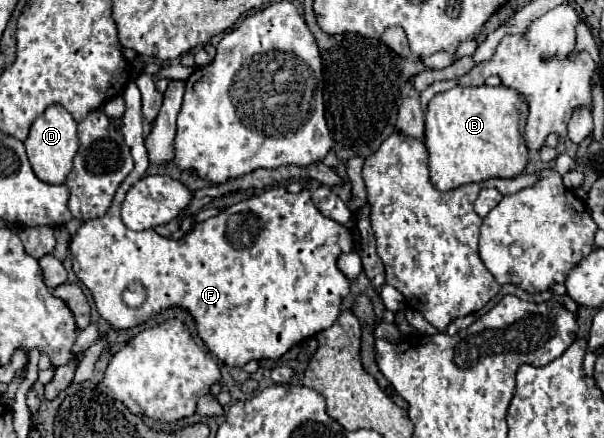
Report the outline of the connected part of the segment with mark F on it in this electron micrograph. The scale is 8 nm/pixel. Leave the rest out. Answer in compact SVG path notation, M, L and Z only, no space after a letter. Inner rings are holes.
M133 81L127 85L123 97L127 111L123 115L121 133L125 137L125 143L131 147L135 167L119 185L109 211L99 219L85 221L73 235L69 247L73 257L73 271L79 281L91 291L97 313L115 329L129 329L143 323L161 309L185 307L195 317L197 333L205 341L207 349L219 361L233 367L243 367L251 359L279 359L295 343L305 341L331 327L339 317L341 299L349 293L349 279L337 269L335 261L343 251L351 251L351 233L341 223L323 217L311 203L311 193L307 189L297 195L287 193L285 189L269 189L257 197L239 201L233 207L221 211L217 217L197 223L195 231L187 233L179 241L161 237L153 229L137 233L123 225L119 206L129 187L137 183L149 167L141 131L141 93ZM131 283L141 283L147 291L147 299L139 307L141 311L127 307L121 299L123 291Z

